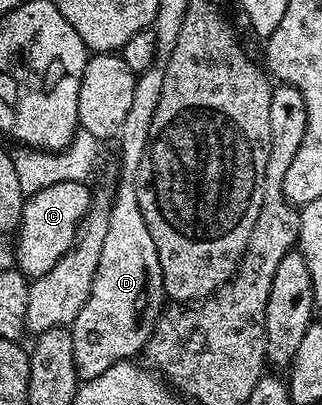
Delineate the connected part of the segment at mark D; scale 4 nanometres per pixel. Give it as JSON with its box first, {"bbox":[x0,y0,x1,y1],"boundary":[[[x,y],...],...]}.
{"bbox":[69,64,165,379],"boundary":[[[156,64],[138,75],[133,88],[133,104],[125,116],[125,124],[119,129],[119,162],[123,165],[123,182],[113,194],[109,214],[109,233],[101,248],[101,260],[97,260],[97,272],[93,276],[93,288],[89,300],[77,312],[69,329],[73,336],[73,360],[80,379],[101,376],[105,368],[134,359],[147,345],[159,316],[165,309],[161,260],[157,260],[157,244],[149,236],[145,216],[141,216],[141,204],[137,204],[134,181],[139,165],[147,151],[149,128],[153,124],[153,112],[157,100],[161,100],[161,88],[165,84],[163,66]]]}

